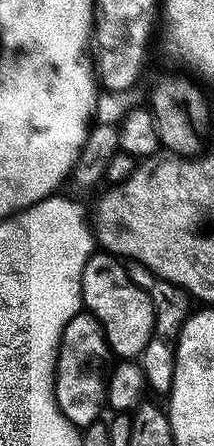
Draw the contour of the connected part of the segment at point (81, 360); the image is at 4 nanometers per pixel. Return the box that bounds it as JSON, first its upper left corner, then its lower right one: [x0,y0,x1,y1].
[56,313,114,429]

